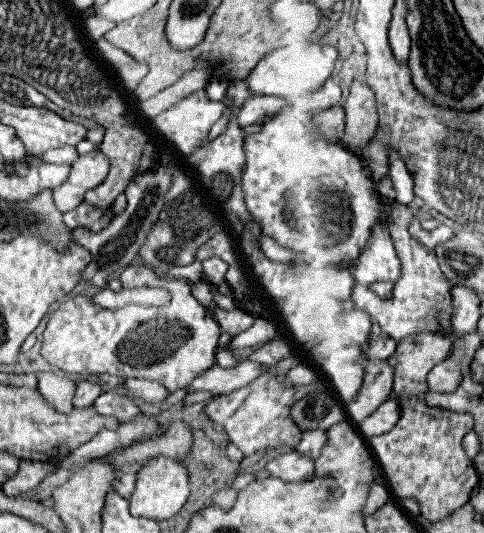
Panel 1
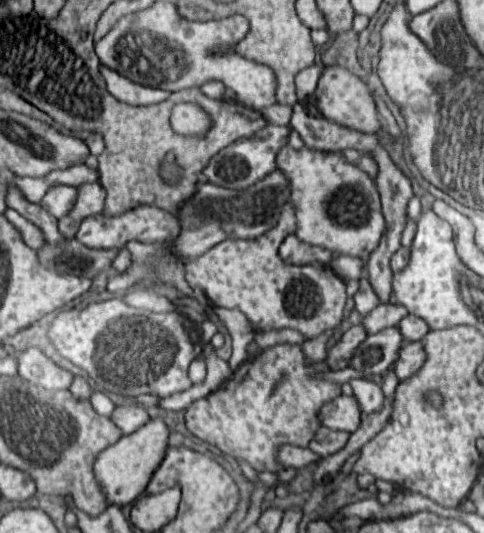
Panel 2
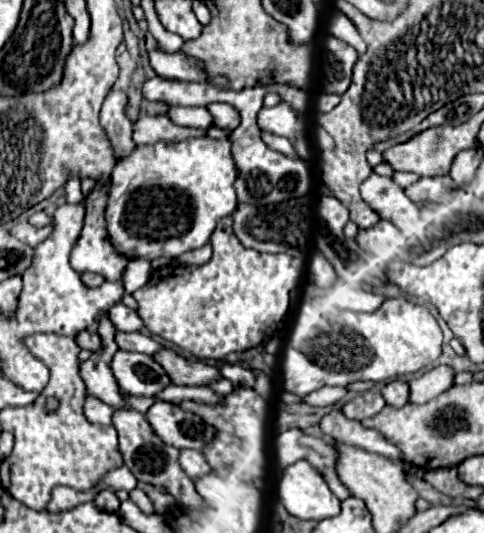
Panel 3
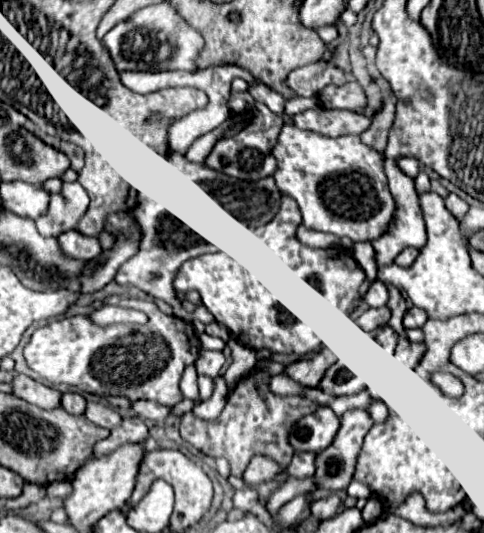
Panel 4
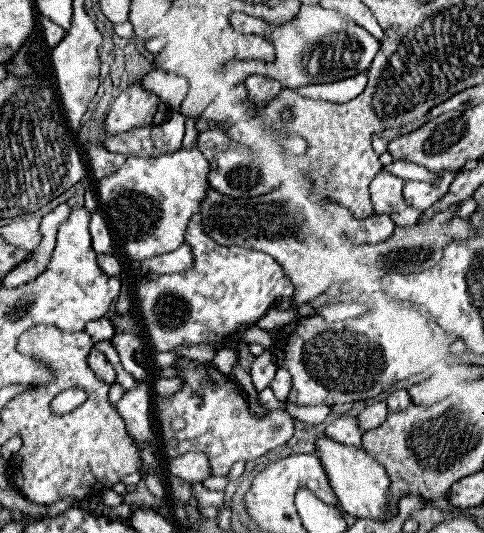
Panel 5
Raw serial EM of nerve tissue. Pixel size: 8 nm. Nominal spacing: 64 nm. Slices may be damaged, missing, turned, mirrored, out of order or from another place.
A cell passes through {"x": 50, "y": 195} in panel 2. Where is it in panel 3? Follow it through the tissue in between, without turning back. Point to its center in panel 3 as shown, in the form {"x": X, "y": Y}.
{"x": 430, "y": 189}

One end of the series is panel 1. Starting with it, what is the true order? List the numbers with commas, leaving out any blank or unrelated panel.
1, 3, 4, 5, 2

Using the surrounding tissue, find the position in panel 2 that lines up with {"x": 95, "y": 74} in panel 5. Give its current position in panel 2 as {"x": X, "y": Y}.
{"x": 379, "y": 65}

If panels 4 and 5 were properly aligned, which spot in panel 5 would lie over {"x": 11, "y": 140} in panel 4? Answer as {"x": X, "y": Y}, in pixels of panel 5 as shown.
{"x": 454, "y": 128}

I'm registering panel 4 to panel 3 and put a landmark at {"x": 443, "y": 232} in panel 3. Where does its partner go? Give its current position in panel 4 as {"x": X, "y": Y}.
{"x": 16, "y": 255}

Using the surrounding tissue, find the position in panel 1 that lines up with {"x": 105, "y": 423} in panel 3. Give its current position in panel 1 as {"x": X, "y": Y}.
{"x": 375, "y": 429}

